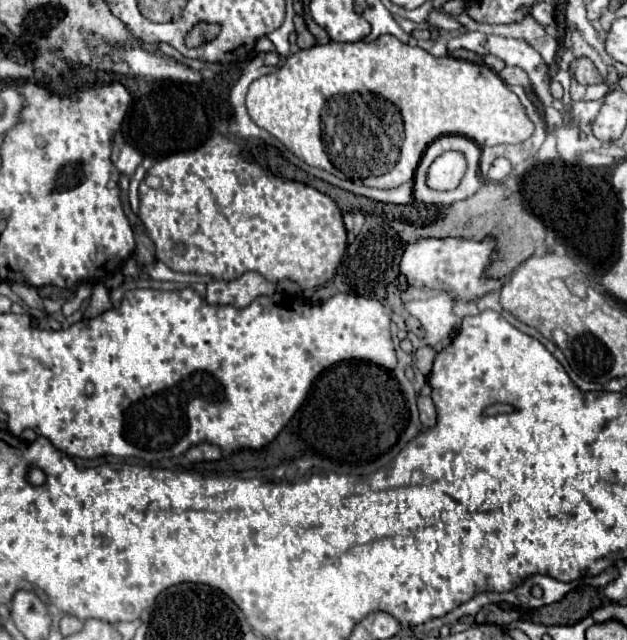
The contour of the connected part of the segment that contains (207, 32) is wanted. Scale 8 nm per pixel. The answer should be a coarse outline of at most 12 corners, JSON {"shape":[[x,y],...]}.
{"shape":[[199,23],[185,37],[187,47],[213,41],[219,25]]}

